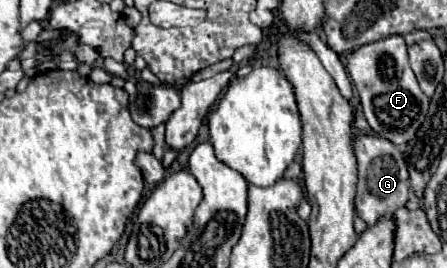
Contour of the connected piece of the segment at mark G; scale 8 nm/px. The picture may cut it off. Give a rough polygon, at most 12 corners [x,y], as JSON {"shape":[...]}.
{"shape":[[381,136],[353,142],[355,210],[367,226],[409,200],[403,154]]}

